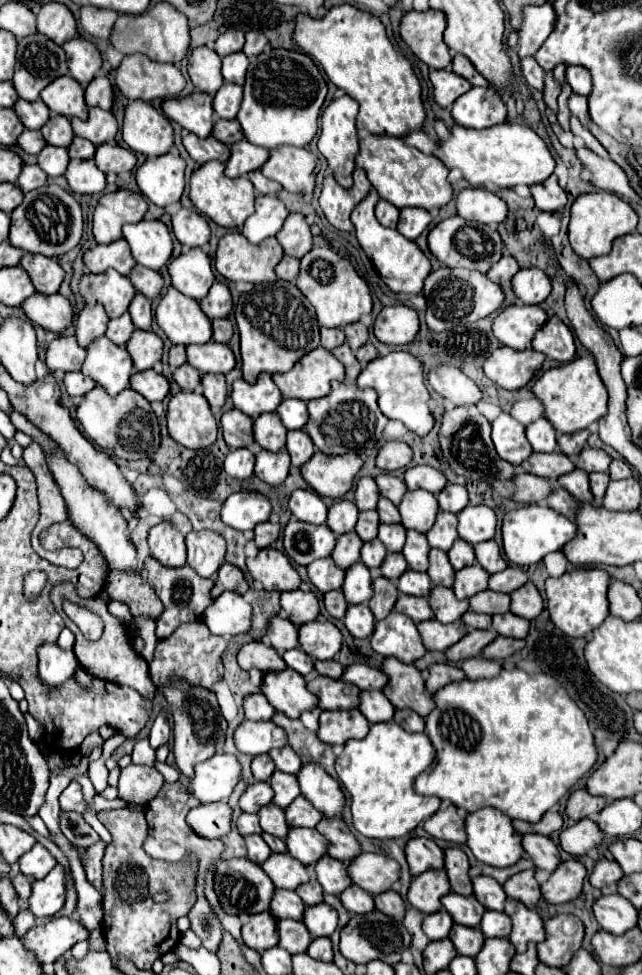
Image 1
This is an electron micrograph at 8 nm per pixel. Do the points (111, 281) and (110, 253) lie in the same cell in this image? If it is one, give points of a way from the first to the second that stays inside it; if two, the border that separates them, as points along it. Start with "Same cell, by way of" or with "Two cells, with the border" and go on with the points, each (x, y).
Two cells, with the border (86, 270), (92, 273), (101, 273), (106, 272), (109, 268), (114, 268), (119, 274), (128, 276)

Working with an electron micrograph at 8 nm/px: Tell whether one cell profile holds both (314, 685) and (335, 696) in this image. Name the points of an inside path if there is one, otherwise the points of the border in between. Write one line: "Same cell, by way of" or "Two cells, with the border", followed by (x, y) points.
Same cell, by way of (323, 686)

